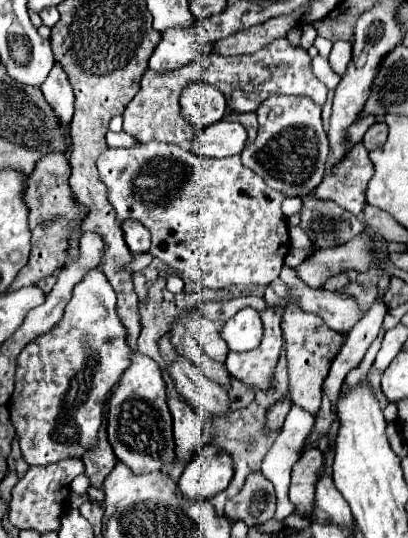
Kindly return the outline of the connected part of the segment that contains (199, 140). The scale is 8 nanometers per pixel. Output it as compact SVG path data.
M218 121L204 131L194 131L190 151L204 157L228 157L244 149L246 129L236 121Z

